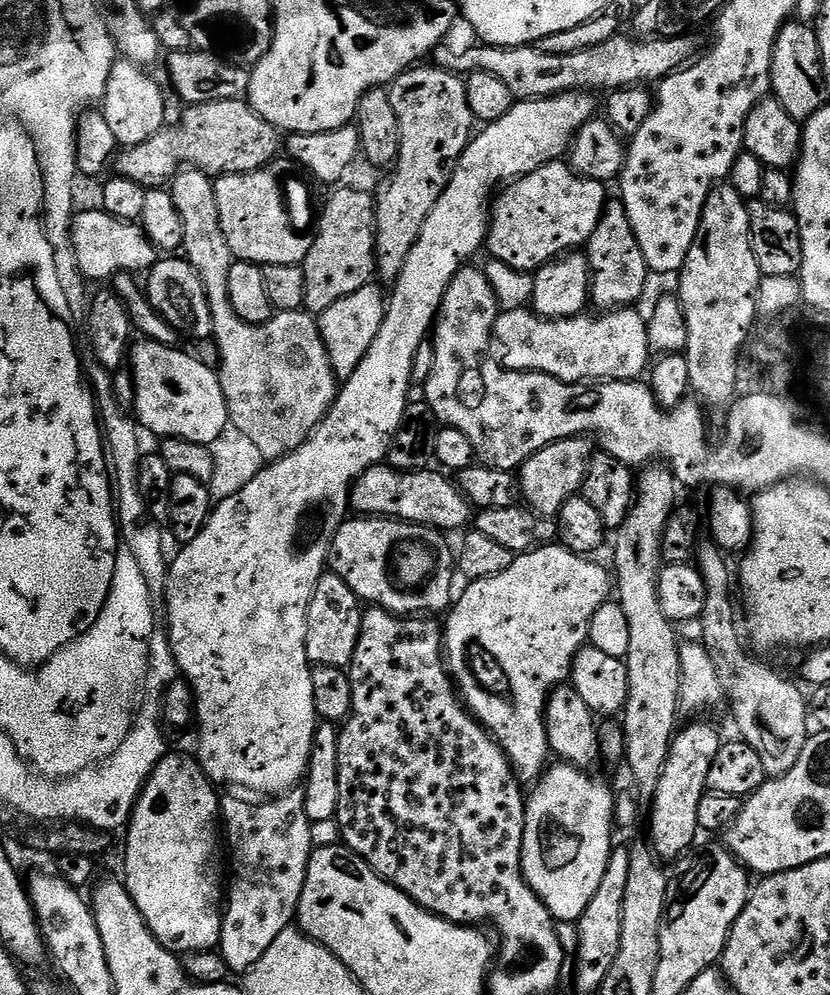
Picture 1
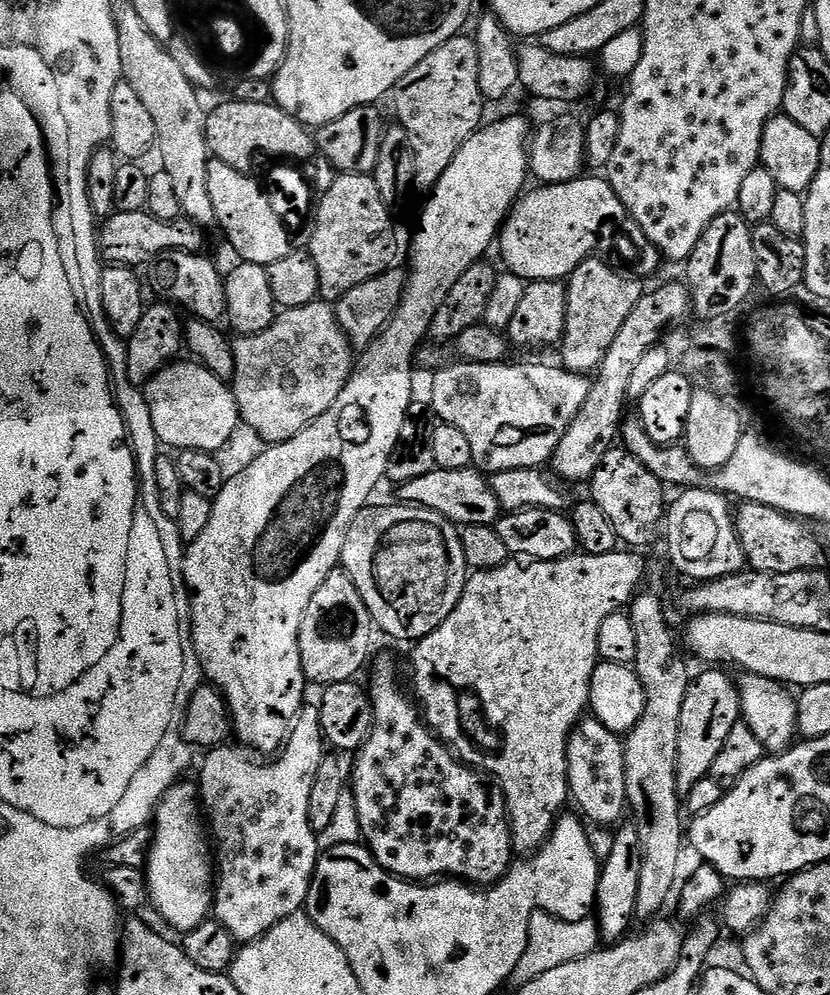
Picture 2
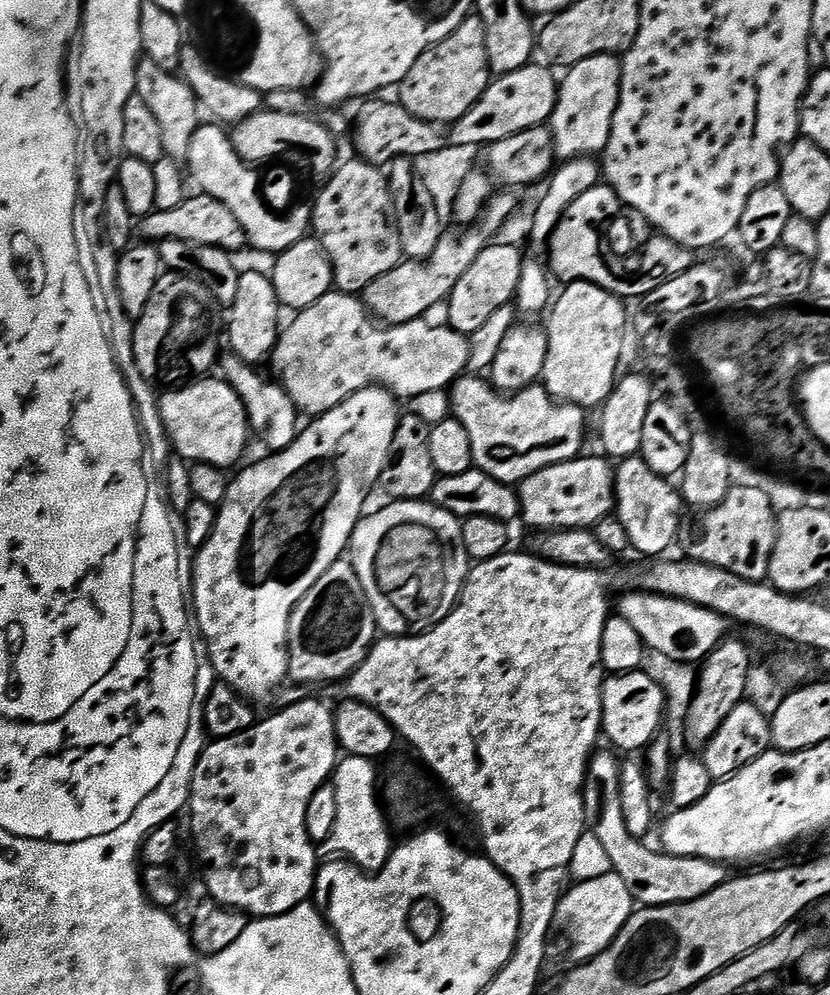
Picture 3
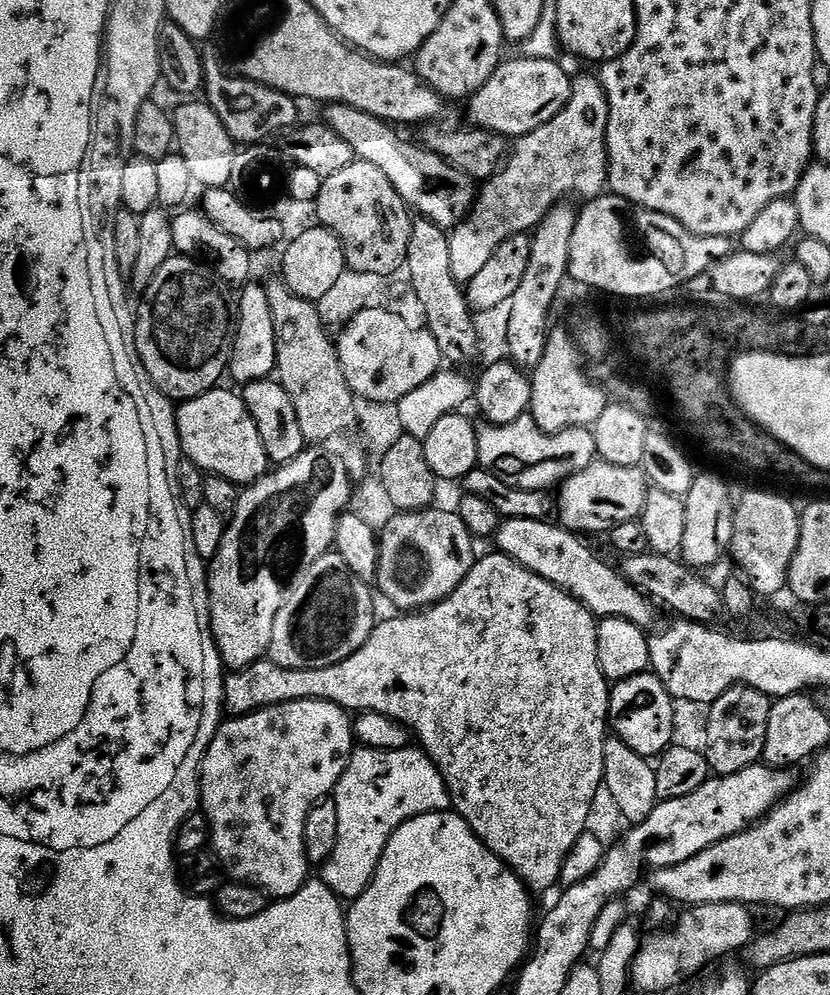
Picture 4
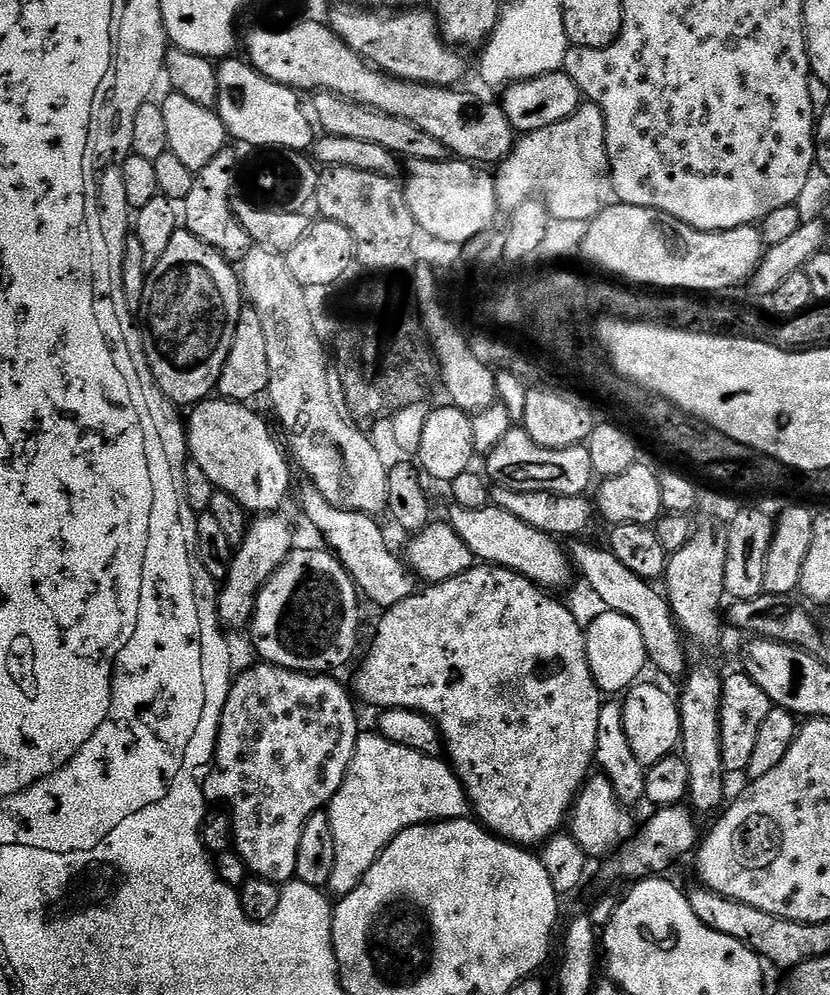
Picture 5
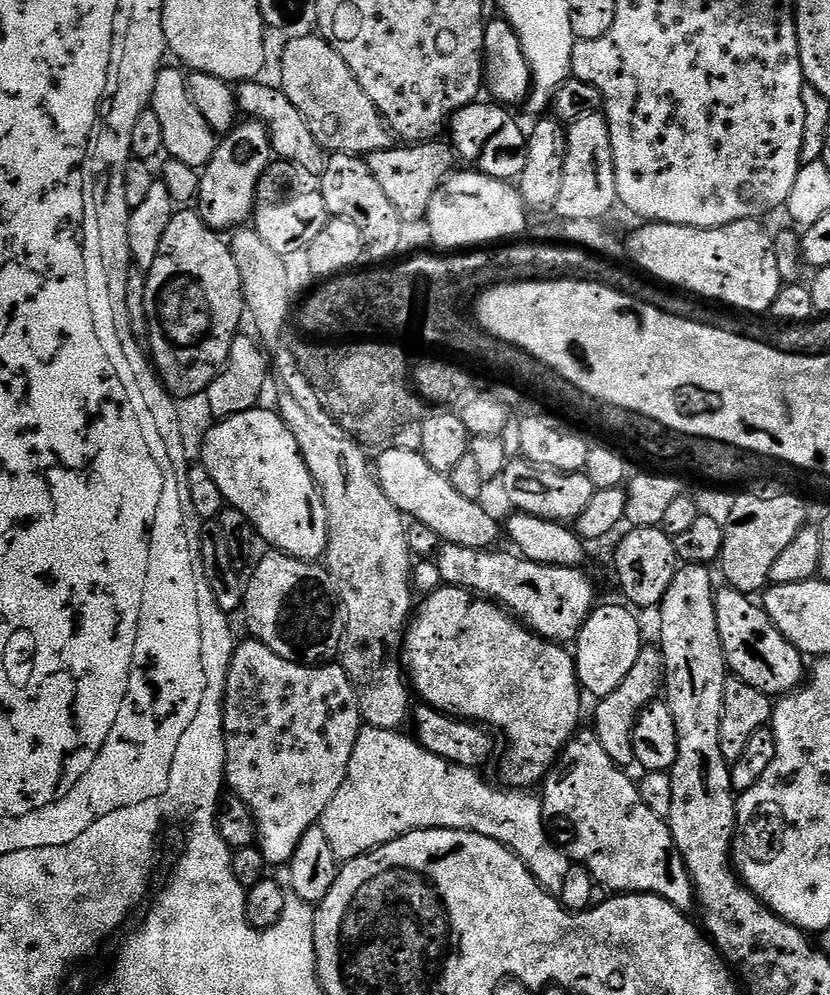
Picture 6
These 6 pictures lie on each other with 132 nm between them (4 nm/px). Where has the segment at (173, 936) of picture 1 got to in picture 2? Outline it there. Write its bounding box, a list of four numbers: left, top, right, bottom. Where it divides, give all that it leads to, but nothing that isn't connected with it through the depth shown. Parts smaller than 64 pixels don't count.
[144,781,214,934]

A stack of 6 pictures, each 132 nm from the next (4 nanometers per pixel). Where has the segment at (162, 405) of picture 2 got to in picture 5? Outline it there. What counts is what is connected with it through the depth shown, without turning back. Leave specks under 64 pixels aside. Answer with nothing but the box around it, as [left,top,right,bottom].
[186,398,294,514]

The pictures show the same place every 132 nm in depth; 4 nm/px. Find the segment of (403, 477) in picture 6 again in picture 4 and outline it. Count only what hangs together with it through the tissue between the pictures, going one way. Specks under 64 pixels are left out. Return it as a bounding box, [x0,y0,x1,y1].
[494,518,657,630]

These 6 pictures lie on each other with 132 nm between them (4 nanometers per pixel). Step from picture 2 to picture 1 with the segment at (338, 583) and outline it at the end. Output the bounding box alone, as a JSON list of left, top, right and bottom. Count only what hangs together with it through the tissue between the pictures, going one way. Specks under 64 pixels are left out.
[306,574,362,669]

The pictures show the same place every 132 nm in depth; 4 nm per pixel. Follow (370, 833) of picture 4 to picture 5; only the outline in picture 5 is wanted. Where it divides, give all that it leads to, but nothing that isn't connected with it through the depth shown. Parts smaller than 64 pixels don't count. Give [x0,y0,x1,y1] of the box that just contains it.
[326,731,470,898]

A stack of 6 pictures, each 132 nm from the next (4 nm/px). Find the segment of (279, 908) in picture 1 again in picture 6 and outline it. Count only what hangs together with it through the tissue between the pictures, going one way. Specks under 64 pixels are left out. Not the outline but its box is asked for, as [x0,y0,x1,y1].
[222,638,362,865]

